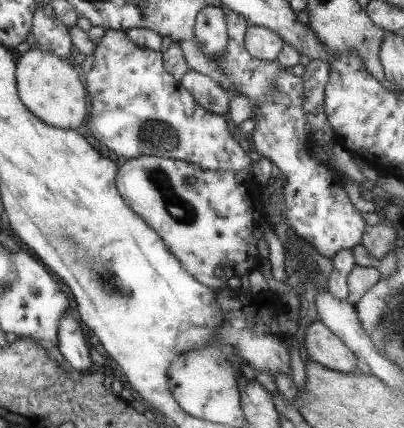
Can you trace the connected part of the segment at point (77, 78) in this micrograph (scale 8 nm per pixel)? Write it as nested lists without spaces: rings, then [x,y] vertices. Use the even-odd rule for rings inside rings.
[[[32,47],[20,53],[16,79],[19,85],[20,100],[37,119],[48,126],[64,130],[82,131],[82,127],[86,126],[87,89],[83,74],[71,60],[60,59],[54,53]]]

